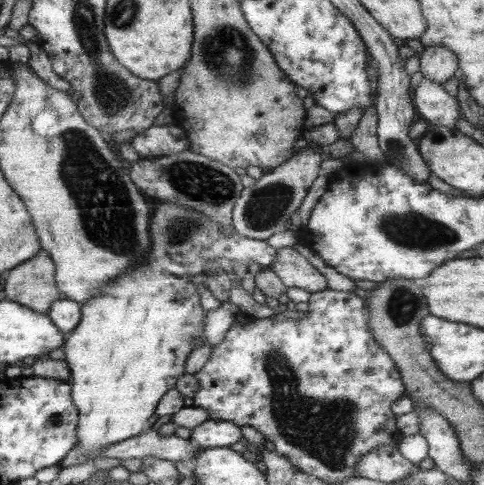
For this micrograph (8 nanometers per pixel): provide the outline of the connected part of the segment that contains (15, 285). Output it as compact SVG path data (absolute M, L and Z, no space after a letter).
M47 250L38 251L26 263L9 272L5 290L12 301L27 305L39 313L47 313L60 296L55 280L55 261Z

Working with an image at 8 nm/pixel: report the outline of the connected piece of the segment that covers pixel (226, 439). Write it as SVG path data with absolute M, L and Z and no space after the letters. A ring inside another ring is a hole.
M205 420L192 429L191 440L202 448L224 448L240 442L243 438L241 426L222 420Z

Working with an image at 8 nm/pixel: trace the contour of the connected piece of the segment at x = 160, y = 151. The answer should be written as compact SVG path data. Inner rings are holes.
M177 124L152 125L130 140L141 158L156 158L190 151L190 142Z

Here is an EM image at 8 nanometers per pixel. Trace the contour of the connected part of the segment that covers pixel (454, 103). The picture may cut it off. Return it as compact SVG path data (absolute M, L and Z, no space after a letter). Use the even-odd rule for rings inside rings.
M424 77L413 93L414 100L412 100L412 104L429 126L459 128L456 123L460 119L461 107L458 100L448 94L442 85Z

